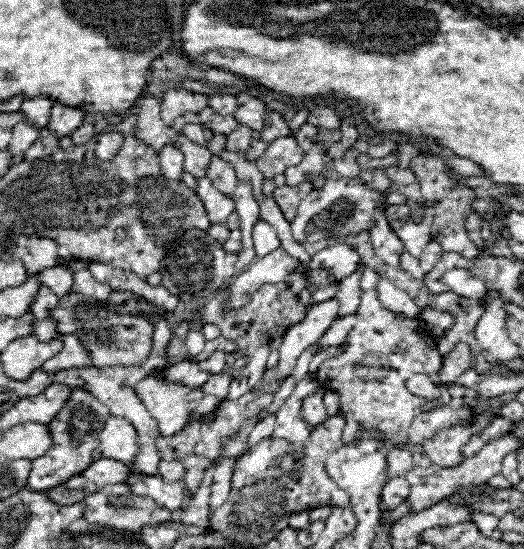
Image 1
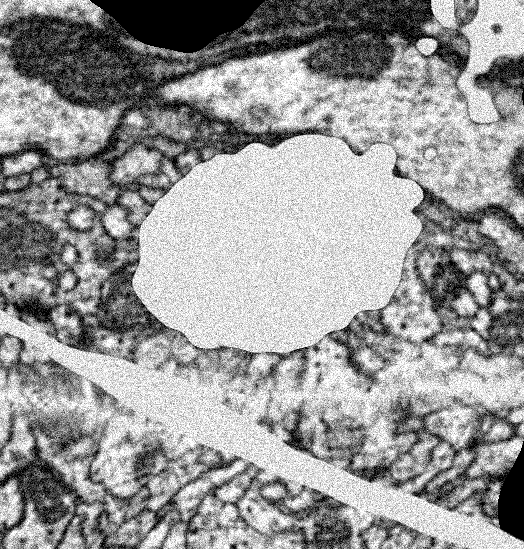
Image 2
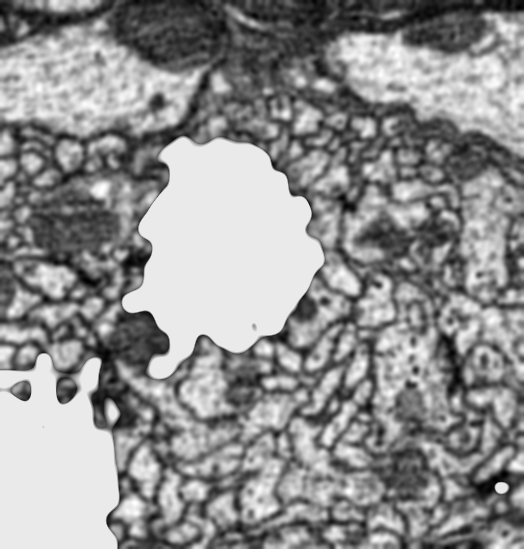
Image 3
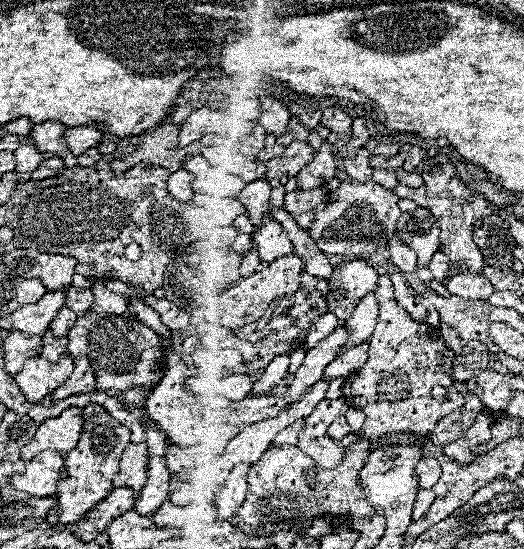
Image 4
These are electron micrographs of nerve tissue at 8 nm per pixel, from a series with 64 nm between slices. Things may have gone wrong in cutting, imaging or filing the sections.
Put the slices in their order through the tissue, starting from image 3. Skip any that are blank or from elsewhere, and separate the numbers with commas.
3, 2, 4, 1

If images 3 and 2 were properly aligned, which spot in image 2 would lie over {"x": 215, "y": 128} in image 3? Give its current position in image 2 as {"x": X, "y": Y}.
{"x": 147, "y": 159}

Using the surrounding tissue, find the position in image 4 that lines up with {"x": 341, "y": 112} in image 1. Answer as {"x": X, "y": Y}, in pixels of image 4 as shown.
{"x": 351, "y": 116}

